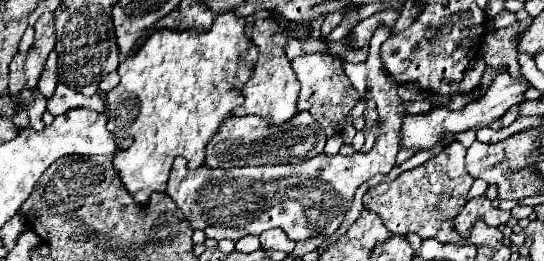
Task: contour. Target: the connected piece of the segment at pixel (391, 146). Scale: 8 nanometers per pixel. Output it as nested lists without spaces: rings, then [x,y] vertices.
[[[379,26],[375,30],[373,38],[369,40],[369,58],[365,62],[361,62],[361,64],[343,62],[343,70],[345,70],[347,78],[351,80],[353,88],[363,98],[375,100],[375,104],[379,108],[379,118],[383,122],[379,132],[377,132],[375,146],[367,154],[363,154],[363,152],[355,152],[353,156],[343,156],[343,154],[325,156],[325,154],[319,154],[319,156],[309,158],[309,160],[299,162],[299,164],[243,166],[243,168],[229,168],[229,170],[223,170],[223,168],[213,170],[213,168],[207,168],[207,166],[199,166],[197,170],[189,170],[185,166],[183,158],[177,156],[175,162],[173,162],[171,176],[167,180],[165,194],[173,198],[173,202],[179,206],[179,210],[191,222],[191,226],[195,230],[203,230],[207,238],[215,238],[215,240],[229,238],[233,242],[237,242],[239,238],[243,238],[247,234],[259,236],[261,232],[265,232],[269,228],[285,230],[285,234],[295,242],[307,240],[307,238],[317,236],[317,234],[333,234],[339,228],[339,224],[343,222],[343,216],[345,216],[345,212],[349,210],[349,206],[353,202],[355,190],[363,182],[367,182],[371,176],[387,174],[395,166],[395,156],[399,152],[399,128],[401,128],[401,118],[405,114],[397,110],[401,100],[395,94],[395,80],[389,78],[389,74],[385,74],[385,70],[381,70],[381,58],[379,58],[381,44],[391,36],[391,32],[393,32],[393,26]]]

